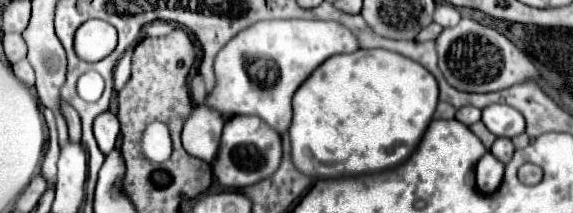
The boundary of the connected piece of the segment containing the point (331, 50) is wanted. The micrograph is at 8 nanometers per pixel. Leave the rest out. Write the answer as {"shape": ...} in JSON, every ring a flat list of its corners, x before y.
{"shape":[[258,21,234,35,214,59,216,85,204,105,220,111,224,119,236,115,258,115,272,129,284,133,292,121,292,95,328,57,354,53,358,49,352,33,334,21]]}

